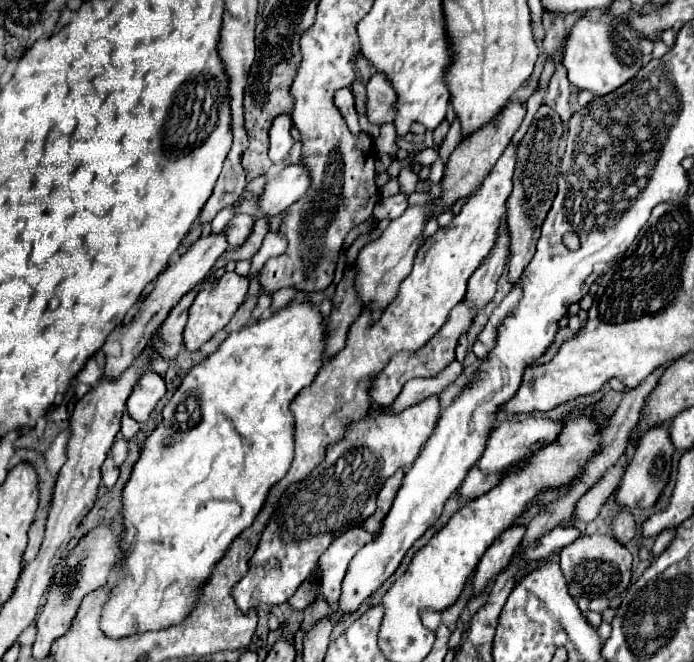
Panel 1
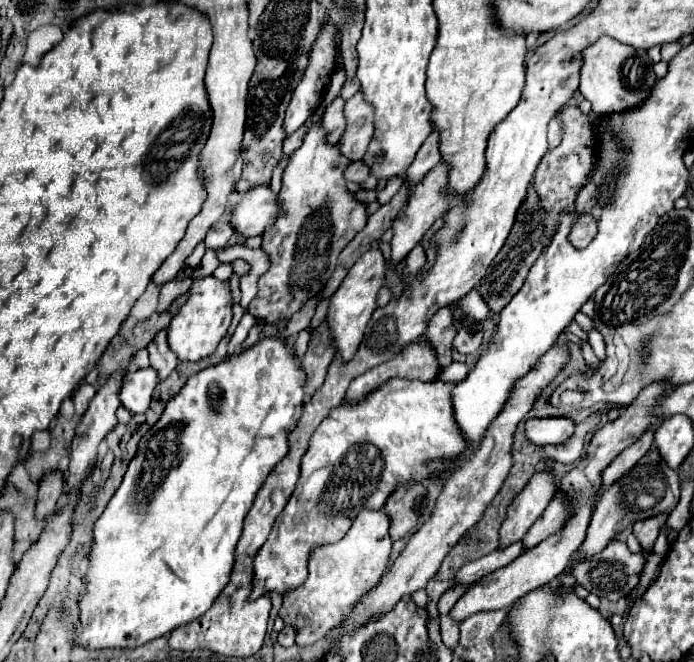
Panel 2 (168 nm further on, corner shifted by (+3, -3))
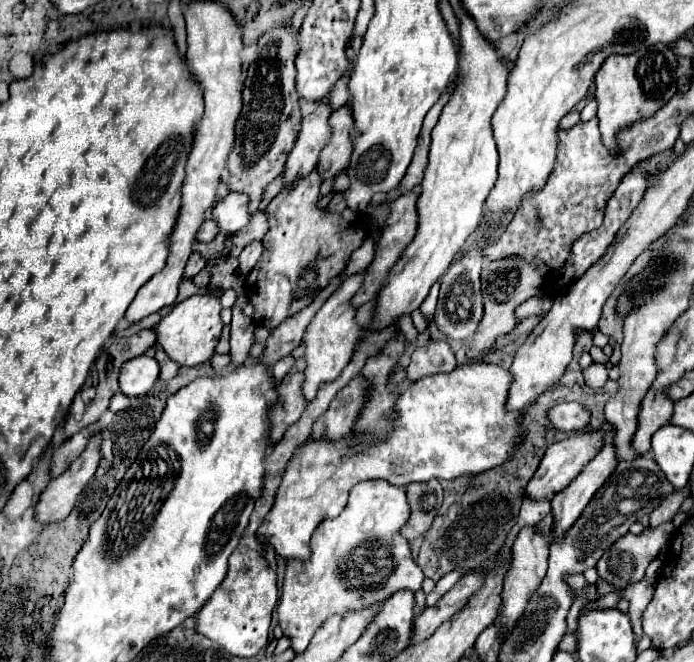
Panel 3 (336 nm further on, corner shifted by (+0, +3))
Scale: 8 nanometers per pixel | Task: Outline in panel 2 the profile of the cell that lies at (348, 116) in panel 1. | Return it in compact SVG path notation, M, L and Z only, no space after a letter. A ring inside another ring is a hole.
M339 95L333 99L333 103L325 109L325 115L321 119L321 127L325 129L325 143L333 145L339 141L341 131L345 131L345 115L343 115L345 99Z

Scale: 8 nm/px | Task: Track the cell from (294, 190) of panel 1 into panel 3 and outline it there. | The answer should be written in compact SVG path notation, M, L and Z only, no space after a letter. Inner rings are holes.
M230 193L228 197L224 197L214 205L212 213L222 233L238 233L250 223L248 201L250 199L244 193Z

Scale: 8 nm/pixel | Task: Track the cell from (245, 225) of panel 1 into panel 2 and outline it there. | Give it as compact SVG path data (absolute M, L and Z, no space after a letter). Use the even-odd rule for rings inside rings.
M219 219L217 223L211 225L211 229L209 229L209 233L207 233L207 237L205 237L203 243L205 243L207 249L217 251L217 249L221 249L221 247L227 245L227 241L231 239L233 233L235 233L235 231L233 231L231 223L229 223L227 219Z

